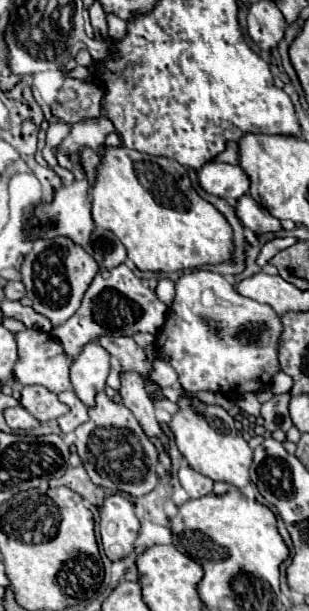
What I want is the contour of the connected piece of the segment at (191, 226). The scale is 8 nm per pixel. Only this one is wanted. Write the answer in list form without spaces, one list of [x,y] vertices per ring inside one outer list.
[[[107,147],[97,169],[97,181],[91,187],[91,213],[97,227],[103,227],[119,237],[127,249],[127,257],[139,271],[173,273],[233,261],[235,247],[229,221],[209,201],[199,197],[187,175],[187,169],[167,157],[145,155],[127,147]]]

